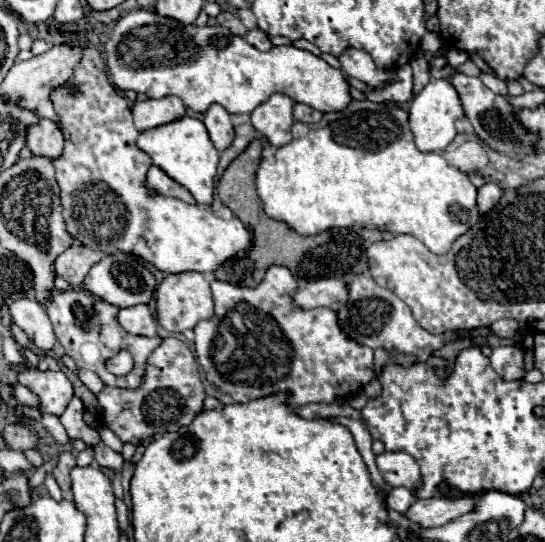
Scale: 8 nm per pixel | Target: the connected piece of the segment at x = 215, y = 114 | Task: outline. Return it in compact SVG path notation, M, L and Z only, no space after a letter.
M213 104L205 112L203 124L207 126L211 142L215 144L217 150L225 150L225 148L231 146L231 142L233 142L233 124L231 124L231 114L223 106Z

